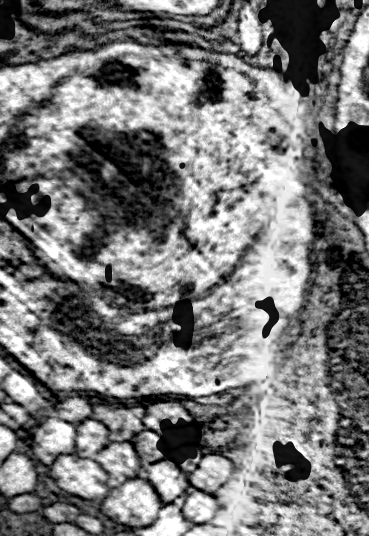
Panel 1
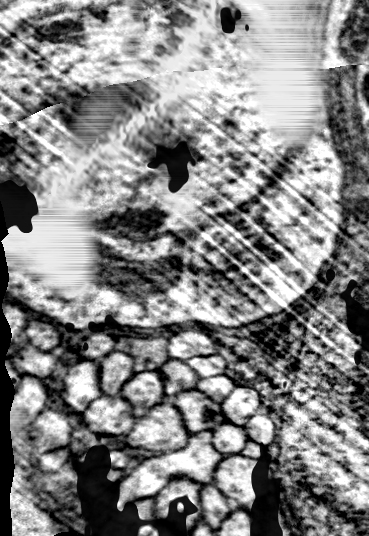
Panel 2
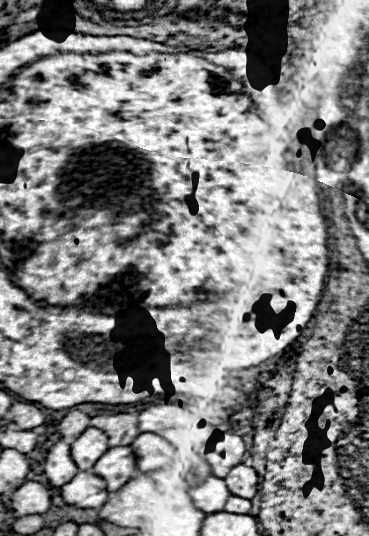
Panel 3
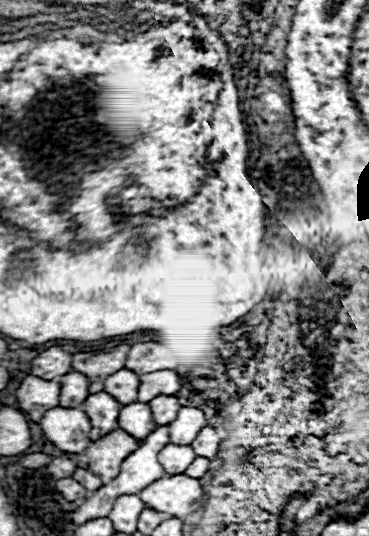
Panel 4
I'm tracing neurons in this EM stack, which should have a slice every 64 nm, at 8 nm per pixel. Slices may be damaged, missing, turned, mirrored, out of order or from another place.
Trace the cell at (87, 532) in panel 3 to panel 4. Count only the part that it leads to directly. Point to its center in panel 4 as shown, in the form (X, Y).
(89, 481)

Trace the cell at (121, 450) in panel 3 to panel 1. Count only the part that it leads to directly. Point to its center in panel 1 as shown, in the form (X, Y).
(121, 461)

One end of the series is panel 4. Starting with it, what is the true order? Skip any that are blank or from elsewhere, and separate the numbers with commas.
4, 1, 2, 3

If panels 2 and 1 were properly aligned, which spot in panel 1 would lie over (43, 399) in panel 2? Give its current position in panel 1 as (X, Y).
(13, 449)

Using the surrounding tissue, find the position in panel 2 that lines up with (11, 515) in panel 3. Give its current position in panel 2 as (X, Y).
(31, 455)

